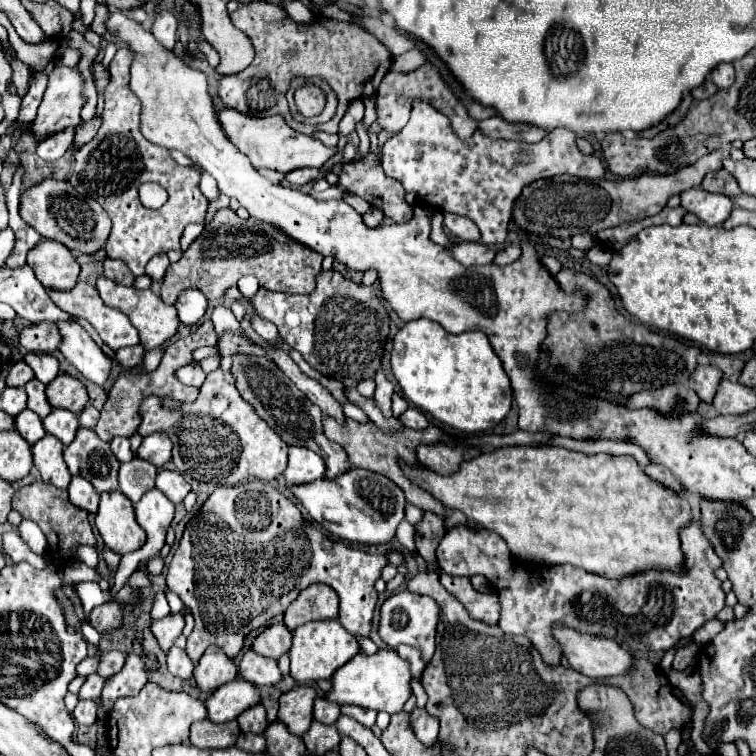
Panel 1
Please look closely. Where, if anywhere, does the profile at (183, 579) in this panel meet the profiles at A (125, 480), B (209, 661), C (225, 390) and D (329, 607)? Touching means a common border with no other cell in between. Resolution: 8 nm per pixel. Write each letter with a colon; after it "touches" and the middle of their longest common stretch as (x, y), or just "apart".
A: apart
B: touches (219, 648)
C: touches (241, 482)
D: touches (315, 583)

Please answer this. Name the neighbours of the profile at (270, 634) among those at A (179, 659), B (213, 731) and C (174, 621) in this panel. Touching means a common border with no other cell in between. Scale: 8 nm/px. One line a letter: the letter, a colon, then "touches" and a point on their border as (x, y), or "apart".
A: apart
B: apart
C: apart

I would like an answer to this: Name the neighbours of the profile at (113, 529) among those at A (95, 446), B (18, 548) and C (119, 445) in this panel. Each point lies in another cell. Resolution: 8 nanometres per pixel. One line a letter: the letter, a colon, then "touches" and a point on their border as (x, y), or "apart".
A: touches (109, 491)
B: apart
C: apart

